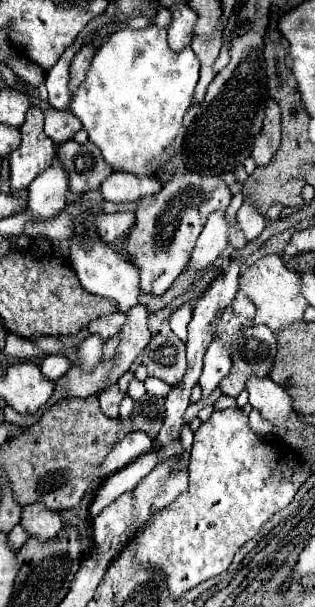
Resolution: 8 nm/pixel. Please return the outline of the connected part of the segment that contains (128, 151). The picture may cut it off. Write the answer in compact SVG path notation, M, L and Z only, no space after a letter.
M149 25L143 29L125 27L113 33L95 53L85 81L77 89L77 95L71 101L71 111L81 119L83 129L89 133L89 141L95 143L105 161L117 171L129 171L137 175L149 173L149 163L161 157L165 149L175 141L183 131L183 117L191 107L193 89L197 85L200 62L197 55L185 47L173 51L167 45L167 35L163 27Z

